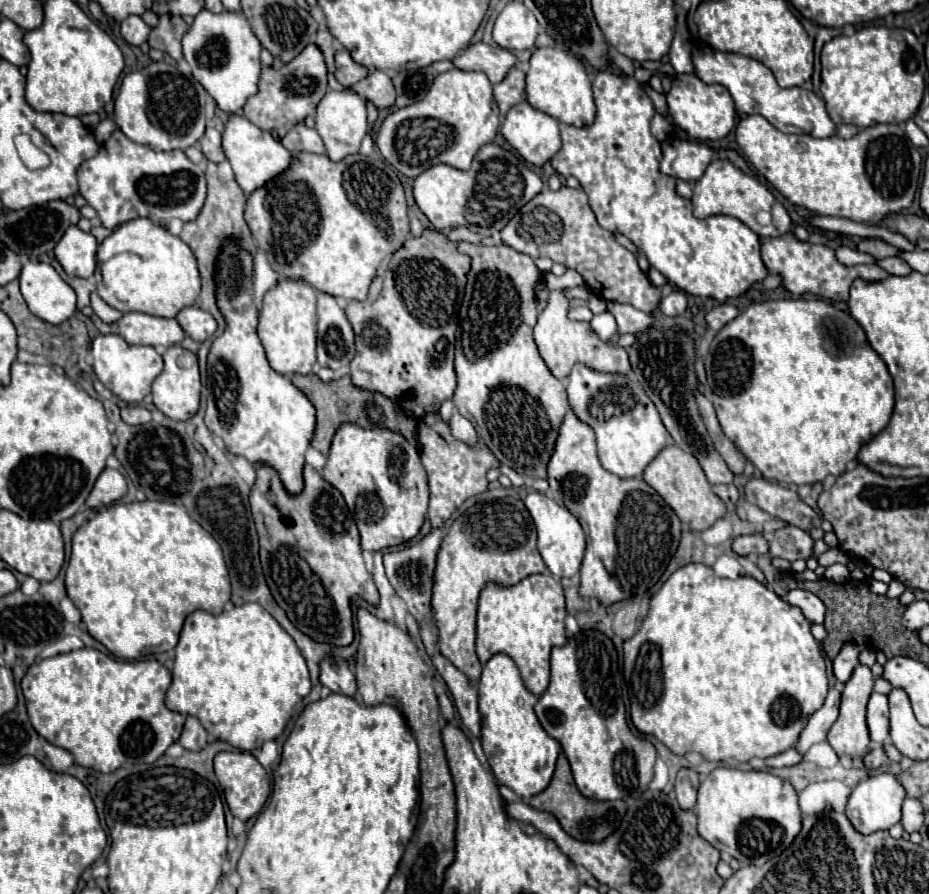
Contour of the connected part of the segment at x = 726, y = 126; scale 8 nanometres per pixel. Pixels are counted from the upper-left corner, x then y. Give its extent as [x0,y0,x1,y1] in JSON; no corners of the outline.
[666,73,736,141]

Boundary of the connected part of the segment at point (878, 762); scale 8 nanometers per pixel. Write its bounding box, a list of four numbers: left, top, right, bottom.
[864,745,886,769]

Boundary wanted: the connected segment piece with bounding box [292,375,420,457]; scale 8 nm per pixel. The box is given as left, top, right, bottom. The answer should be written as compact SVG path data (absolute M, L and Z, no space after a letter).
M294 375L292 383L302 393L306 393L310 403L316 407L316 431L314 431L312 447L316 451L320 451L324 457L330 453L330 441L332 441L334 433L338 431L338 425L344 425L344 423L354 423L362 429L390 429L390 431L402 433L414 447L420 449L418 429L416 429L418 421L404 417L402 407L396 405L394 401L390 401L388 397L354 387L348 375L344 375L344 377L340 377L338 381L332 381L332 383L322 383L316 375Z

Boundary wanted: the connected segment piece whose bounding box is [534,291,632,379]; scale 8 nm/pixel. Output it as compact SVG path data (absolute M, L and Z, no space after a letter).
M550 291L548 307L538 315L538 323L534 327L534 341L538 345L538 351L540 351L546 367L550 369L550 373L556 379L566 379L570 375L570 369L576 363L582 363L594 371L600 371L600 373L632 375L628 353L616 345L610 347L608 343L600 341L588 323L568 319L566 307L568 307L568 297L562 291Z

